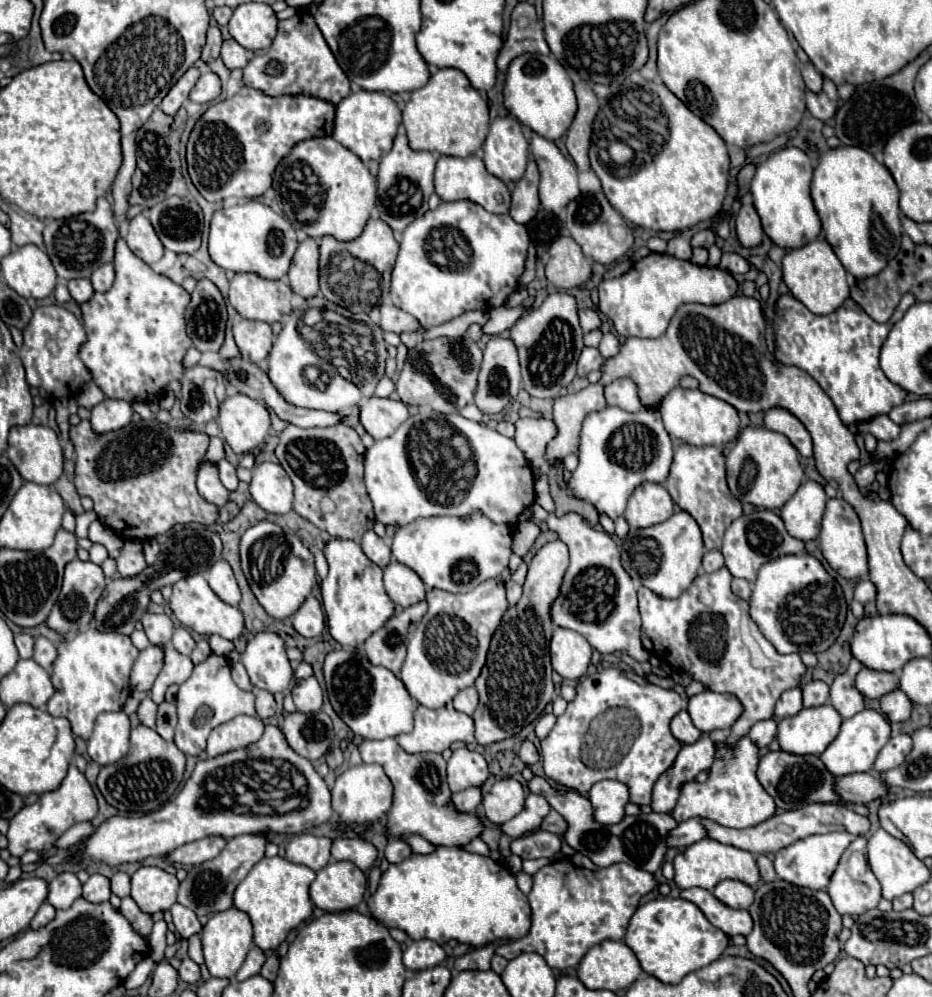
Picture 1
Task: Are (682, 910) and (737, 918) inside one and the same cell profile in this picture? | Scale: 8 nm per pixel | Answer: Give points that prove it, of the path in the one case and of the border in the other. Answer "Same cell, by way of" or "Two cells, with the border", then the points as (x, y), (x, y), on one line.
Two cells, with the border (680, 896), (687, 901), (691, 901), (691, 903), (695, 903), (703, 912), (703, 915), (717, 929), (720, 929), (729, 937)

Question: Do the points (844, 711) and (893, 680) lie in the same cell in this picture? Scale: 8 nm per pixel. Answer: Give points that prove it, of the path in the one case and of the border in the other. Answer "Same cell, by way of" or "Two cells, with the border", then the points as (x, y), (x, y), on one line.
Two cells, with the border (863, 667), (861, 671), (857, 673), (855, 685), (864, 696)

